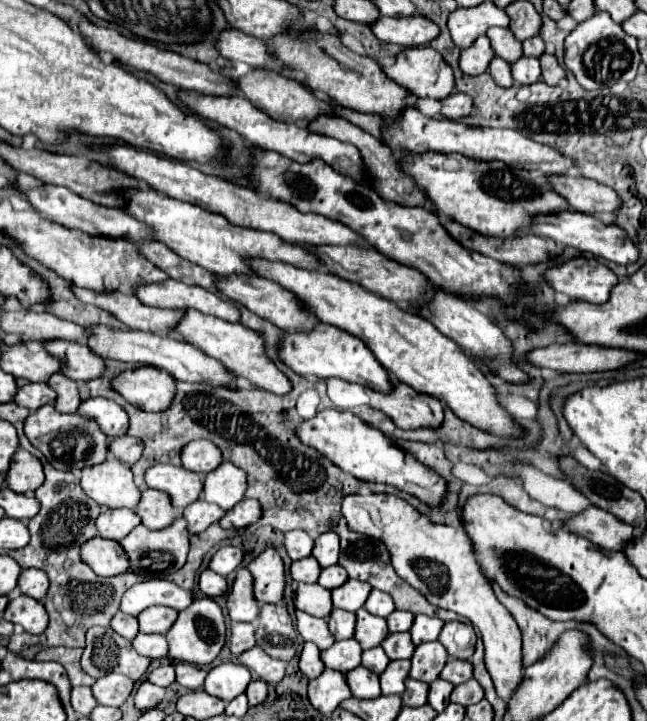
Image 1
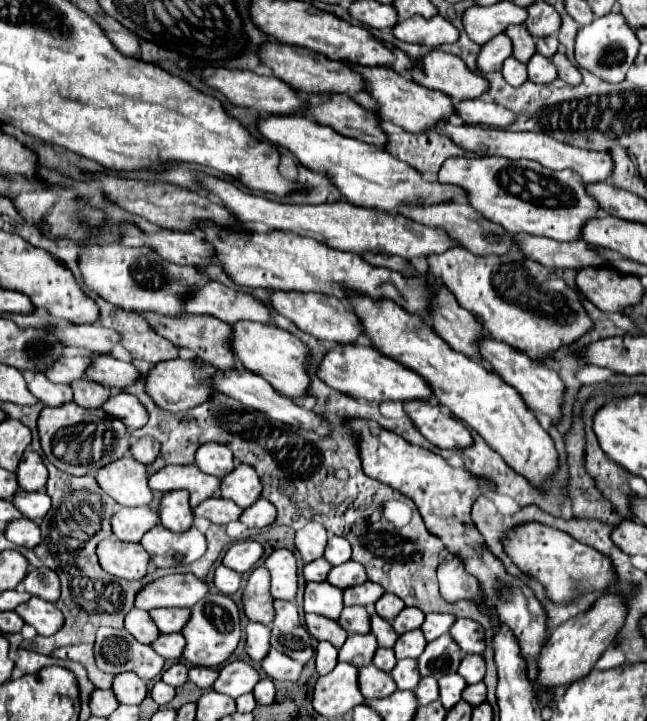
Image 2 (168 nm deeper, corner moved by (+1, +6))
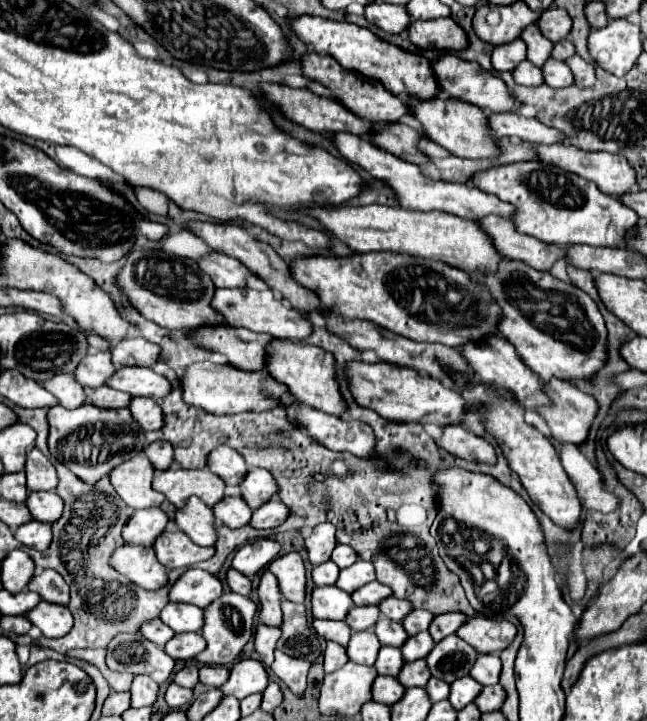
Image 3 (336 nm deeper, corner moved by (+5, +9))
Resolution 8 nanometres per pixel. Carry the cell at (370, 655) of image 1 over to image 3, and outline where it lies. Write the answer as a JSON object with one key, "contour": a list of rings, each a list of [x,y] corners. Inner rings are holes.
{"contour":[[[383,646],[379,650],[379,658],[375,662],[375,668],[379,674],[387,674],[387,676],[399,676],[401,668],[403,668],[405,660],[403,660],[403,654],[401,650],[395,650],[391,646]]]}

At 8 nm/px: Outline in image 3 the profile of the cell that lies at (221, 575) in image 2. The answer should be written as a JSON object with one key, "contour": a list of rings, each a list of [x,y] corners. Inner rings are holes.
{"contour":[[[229,570],[227,572],[227,582],[229,582],[231,590],[237,592],[237,594],[241,594],[241,596],[249,596],[251,594],[253,586],[251,586],[251,580],[245,574],[241,574],[237,570]]]}

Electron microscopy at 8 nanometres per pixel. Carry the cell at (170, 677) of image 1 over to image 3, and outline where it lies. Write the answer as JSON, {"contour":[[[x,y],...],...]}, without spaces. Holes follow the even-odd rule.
{"contour":[[[195,664],[185,666],[183,670],[179,670],[173,676],[173,682],[179,684],[179,686],[183,686],[183,688],[195,688],[199,684],[199,668]]]}

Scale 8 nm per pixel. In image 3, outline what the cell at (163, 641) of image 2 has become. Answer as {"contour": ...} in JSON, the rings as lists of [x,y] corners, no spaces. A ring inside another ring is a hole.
{"contour":[[[175,634],[171,642],[167,642],[165,650],[175,660],[193,660],[199,652],[203,652],[207,642],[201,638],[201,634]]]}

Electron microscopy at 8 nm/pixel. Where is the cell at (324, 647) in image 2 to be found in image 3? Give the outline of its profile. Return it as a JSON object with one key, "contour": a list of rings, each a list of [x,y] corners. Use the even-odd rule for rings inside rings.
{"contour":[[[327,642],[327,650],[325,650],[325,660],[323,660],[323,668],[325,674],[339,670],[341,666],[345,666],[349,662],[347,650],[343,646],[339,646],[337,642]]]}

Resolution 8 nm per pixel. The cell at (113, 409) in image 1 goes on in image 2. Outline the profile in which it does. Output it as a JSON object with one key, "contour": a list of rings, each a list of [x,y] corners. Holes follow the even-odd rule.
{"contour":[[[117,393],[111,395],[101,409],[109,415],[115,417],[119,421],[123,421],[127,427],[143,427],[147,423],[147,411],[143,409],[143,405],[137,401],[137,397],[129,395],[129,393]]]}

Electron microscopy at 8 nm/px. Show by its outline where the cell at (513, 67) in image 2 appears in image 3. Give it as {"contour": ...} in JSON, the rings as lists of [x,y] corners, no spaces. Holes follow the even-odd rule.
{"contour":[[[529,60],[521,62],[521,64],[513,70],[513,78],[515,78],[517,84],[523,84],[523,86],[541,86],[541,84],[545,82],[541,68],[533,66]]]}

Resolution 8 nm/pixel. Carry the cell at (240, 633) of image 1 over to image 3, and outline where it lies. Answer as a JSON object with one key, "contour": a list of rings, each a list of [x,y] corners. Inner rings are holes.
{"contour":[[[259,624],[257,632],[255,632],[255,648],[259,652],[259,656],[263,658],[265,666],[273,664],[273,652],[275,652],[275,644],[281,638],[281,628],[273,628],[273,626],[265,626]]]}

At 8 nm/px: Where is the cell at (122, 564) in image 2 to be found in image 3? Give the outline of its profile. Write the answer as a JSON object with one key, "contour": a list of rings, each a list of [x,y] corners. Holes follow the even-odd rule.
{"contour":[[[127,544],[115,550],[115,556],[111,556],[111,564],[115,566],[115,570],[119,570],[123,576],[145,590],[159,590],[169,580],[167,570],[155,558],[153,548]]]}

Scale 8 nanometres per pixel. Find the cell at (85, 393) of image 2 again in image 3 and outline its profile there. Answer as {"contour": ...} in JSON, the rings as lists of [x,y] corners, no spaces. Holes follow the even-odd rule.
{"contour":[[[111,386],[87,388],[87,400],[99,408],[125,408],[131,402],[131,394],[113,390]]]}

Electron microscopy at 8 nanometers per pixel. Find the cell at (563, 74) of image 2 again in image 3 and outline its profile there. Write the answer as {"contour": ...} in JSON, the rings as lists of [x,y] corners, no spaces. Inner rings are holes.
{"contour":[[[573,56],[567,60],[567,66],[571,66],[571,72],[575,74],[575,84],[577,86],[595,86],[597,76],[595,76],[595,64],[585,62],[581,56]]]}

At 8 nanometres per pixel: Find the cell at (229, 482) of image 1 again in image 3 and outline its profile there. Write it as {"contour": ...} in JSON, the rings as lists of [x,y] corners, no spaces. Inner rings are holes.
{"contour":[[[251,468],[239,488],[241,496],[253,510],[267,504],[279,492],[279,486],[271,476],[271,472],[263,468]]]}

